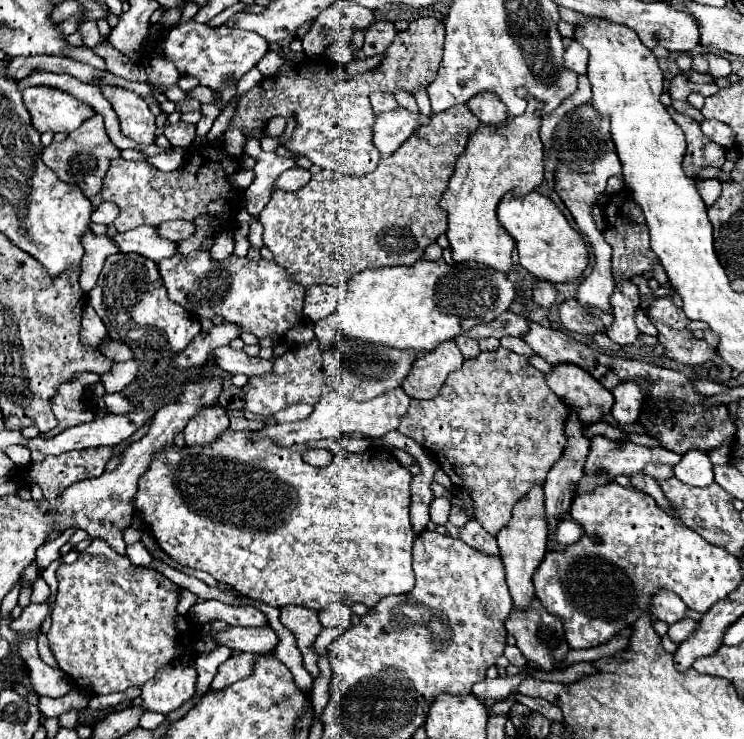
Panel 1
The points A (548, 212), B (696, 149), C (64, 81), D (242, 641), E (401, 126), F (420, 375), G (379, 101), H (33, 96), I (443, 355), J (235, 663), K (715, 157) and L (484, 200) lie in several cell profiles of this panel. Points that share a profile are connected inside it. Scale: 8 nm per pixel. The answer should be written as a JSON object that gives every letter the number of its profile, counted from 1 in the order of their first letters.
{"A":1,"B":2,"C":3,"D":4,"E":5,"F":6,"G":7,"H":8,"I":6,"J":9,"K":2,"L":10}

